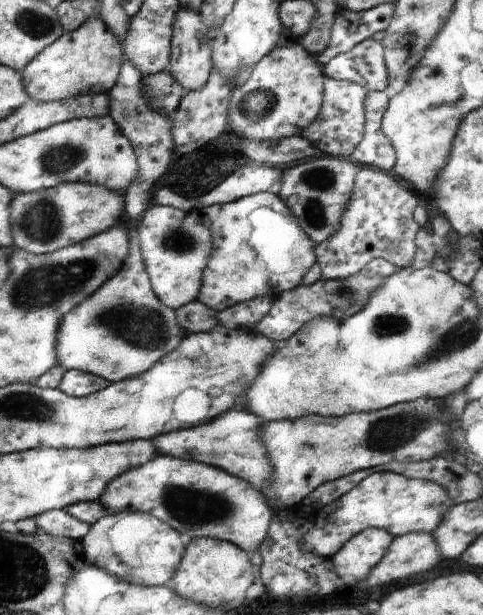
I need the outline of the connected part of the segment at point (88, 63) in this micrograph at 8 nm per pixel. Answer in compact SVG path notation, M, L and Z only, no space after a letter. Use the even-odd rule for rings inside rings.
M90 18L81 28L66 31L33 63L22 70L27 92L35 100L53 102L88 94L110 94L118 86L126 52L122 39L103 18Z

